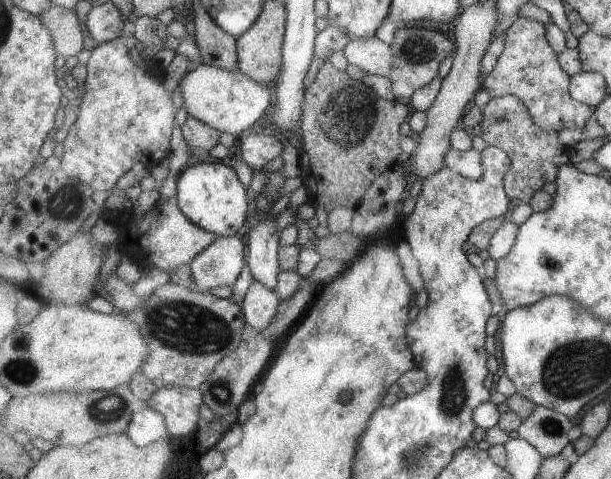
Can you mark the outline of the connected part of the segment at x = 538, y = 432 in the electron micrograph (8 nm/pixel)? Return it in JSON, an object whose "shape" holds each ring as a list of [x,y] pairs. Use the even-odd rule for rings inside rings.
{"shape":[[[537,405],[533,414],[518,428],[519,436],[539,449],[544,459],[561,455],[572,442],[577,428],[571,417],[559,411]]]}

